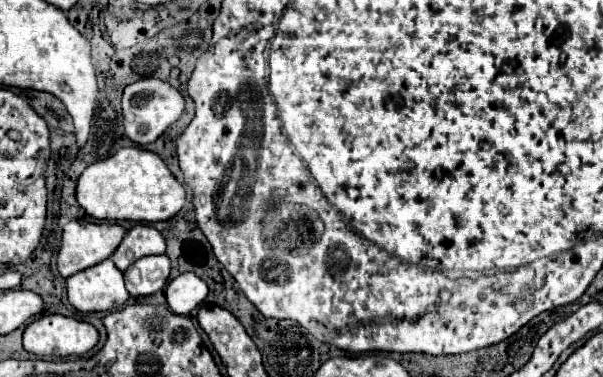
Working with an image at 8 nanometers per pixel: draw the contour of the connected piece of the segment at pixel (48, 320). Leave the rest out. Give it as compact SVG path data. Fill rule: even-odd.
M45 315L23 331L25 351L37 357L85 355L99 341L93 325L63 315Z

